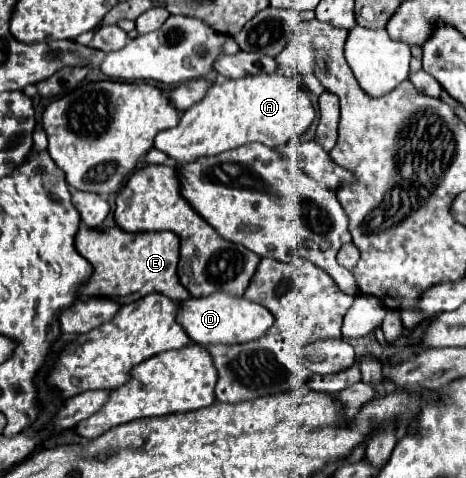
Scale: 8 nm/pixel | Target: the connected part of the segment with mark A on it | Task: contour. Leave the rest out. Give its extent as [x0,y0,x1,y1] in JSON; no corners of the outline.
[154,74,314,162]

